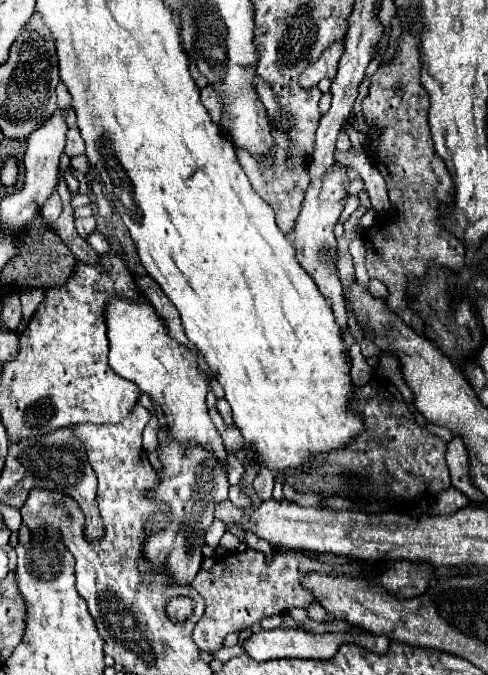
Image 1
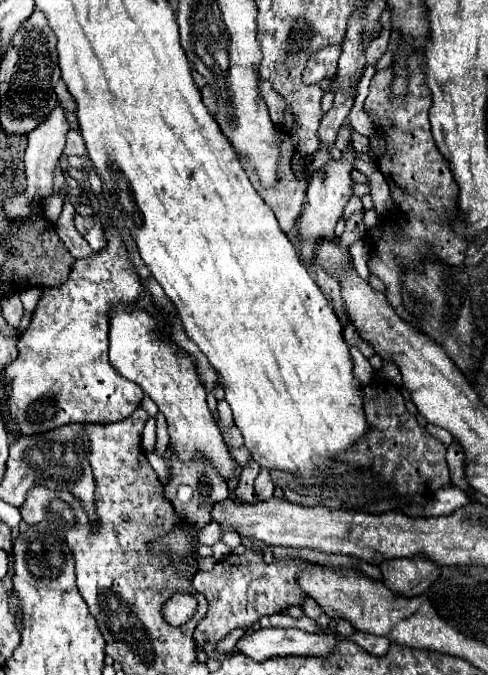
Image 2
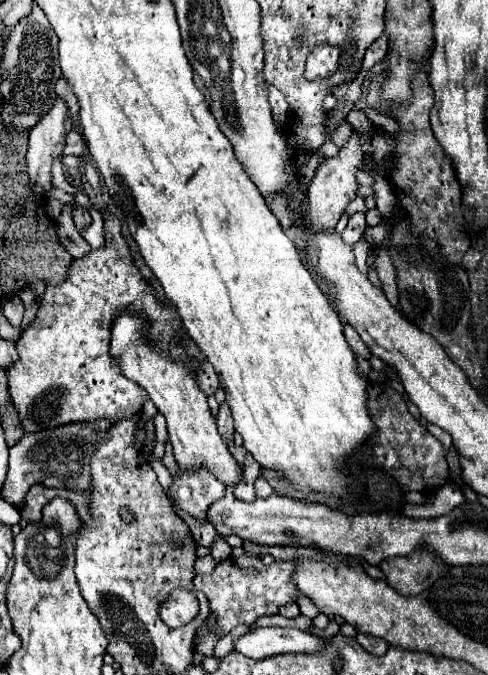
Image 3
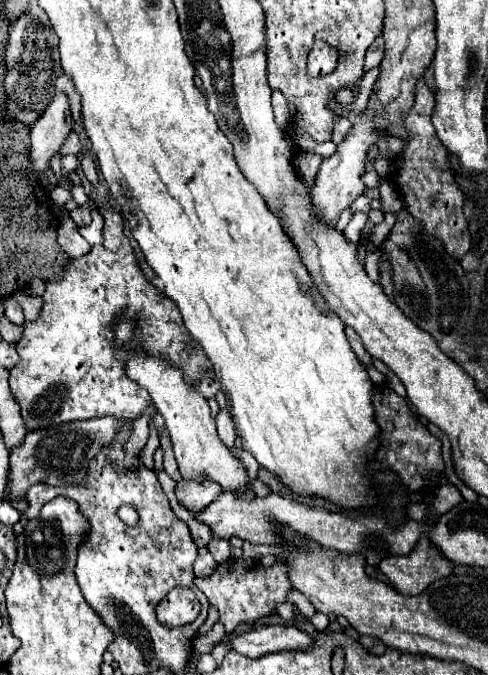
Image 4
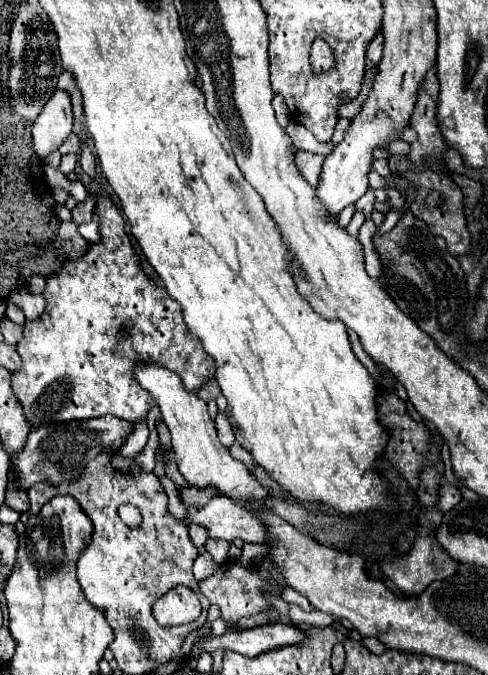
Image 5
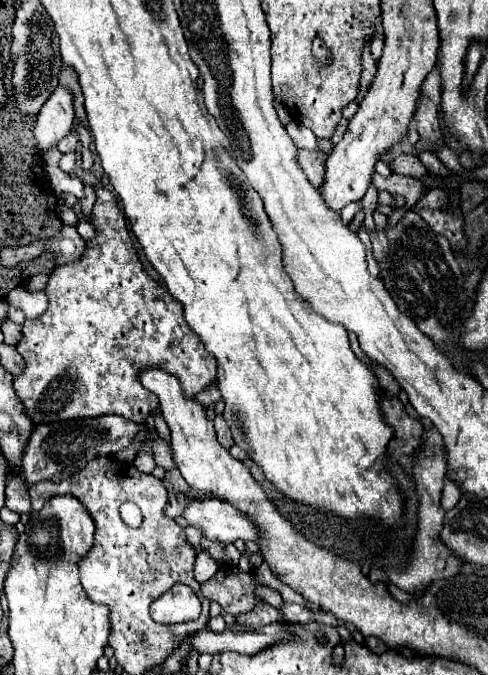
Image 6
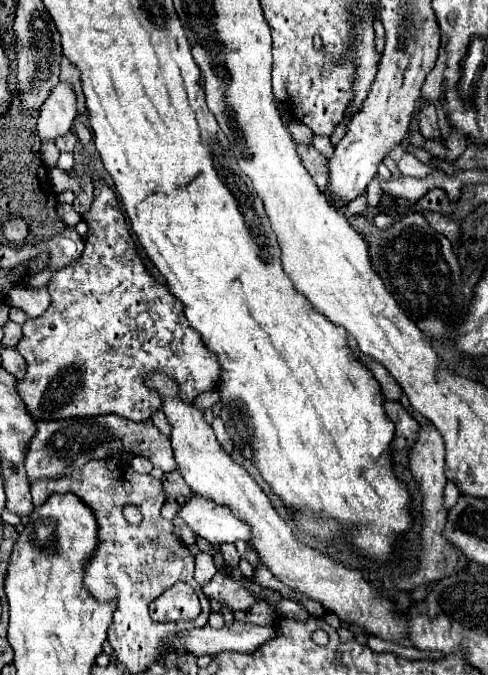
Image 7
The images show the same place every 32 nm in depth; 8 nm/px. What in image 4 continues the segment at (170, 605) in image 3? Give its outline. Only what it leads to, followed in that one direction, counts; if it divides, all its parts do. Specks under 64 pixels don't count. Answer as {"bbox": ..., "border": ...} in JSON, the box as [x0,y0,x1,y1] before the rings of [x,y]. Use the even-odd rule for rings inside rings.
{"bbox":[156,588,200,626],"border":[[[174,588],[156,608],[156,614],[164,626],[184,626],[196,620],[198,612],[200,602],[188,588]]]}

